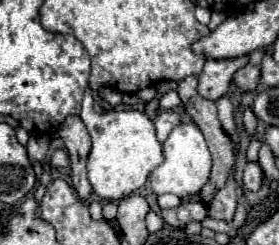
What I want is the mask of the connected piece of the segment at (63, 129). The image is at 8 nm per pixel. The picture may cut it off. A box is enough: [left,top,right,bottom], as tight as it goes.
[58,116,92,202]

